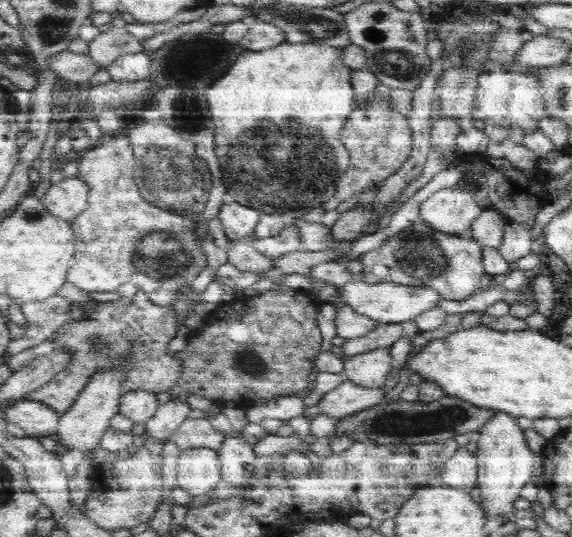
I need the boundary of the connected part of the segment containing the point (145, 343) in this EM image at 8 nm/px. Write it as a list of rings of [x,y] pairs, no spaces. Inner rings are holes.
[[[138,289],[133,298],[121,298],[104,304],[100,310],[88,310],[88,318],[78,325],[62,325],[47,339],[55,344],[55,349],[72,351],[72,364],[56,373],[46,384],[28,393],[24,398],[44,403],[59,415],[64,414],[73,404],[92,374],[104,368],[131,362],[123,391],[146,390],[157,395],[170,390],[178,382],[181,362],[175,352],[168,352],[168,343],[176,336],[176,312],[172,305],[157,306],[149,301]]]

